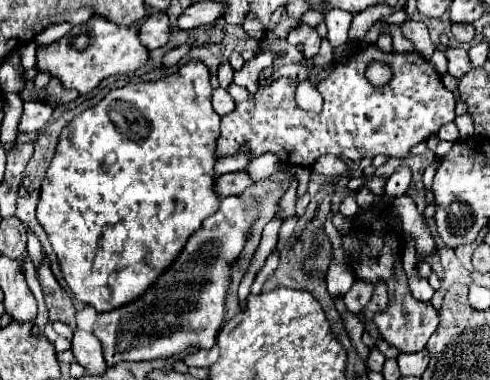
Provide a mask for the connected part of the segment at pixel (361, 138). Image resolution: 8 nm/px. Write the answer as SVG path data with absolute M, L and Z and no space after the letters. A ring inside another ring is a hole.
M376 45L354 49L348 63L338 63L328 79L318 83L318 91L324 97L324 109L318 115L296 105L296 85L298 81L292 77L278 77L250 95L244 87L230 83L226 91L232 95L236 107L222 117L214 157L238 155L246 145L254 159L264 153L274 153L280 163L302 167L314 165L314 161L326 153L346 159L372 159L378 153L406 157L410 147L436 135L444 123L450 123L456 117L454 95L442 85L440 75L432 69L430 61L414 55L414 51L412 55L394 51L384 53ZM372 59L386 61L394 67L394 81L382 89L374 89L364 77L366 65Z

